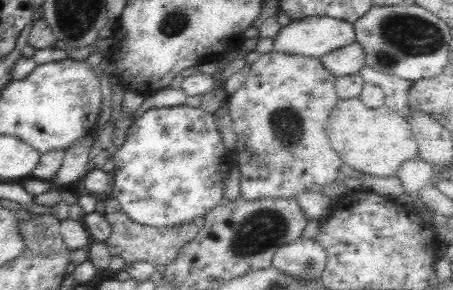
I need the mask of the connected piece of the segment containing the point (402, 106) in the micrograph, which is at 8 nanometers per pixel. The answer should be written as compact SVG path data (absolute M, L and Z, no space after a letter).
M364 65L360 69L359 75L363 78L363 82L377 85L383 89L388 99L385 105L390 110L403 114L407 107L408 88L412 85L412 81L401 79L388 73L380 73Z

